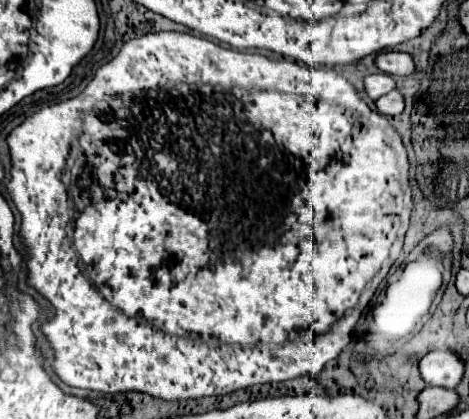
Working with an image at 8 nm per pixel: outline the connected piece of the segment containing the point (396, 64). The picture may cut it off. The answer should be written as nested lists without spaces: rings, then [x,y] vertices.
[[[384,51],[374,57],[374,63],[380,71],[388,75],[410,75],[414,71],[414,61],[404,51]]]

